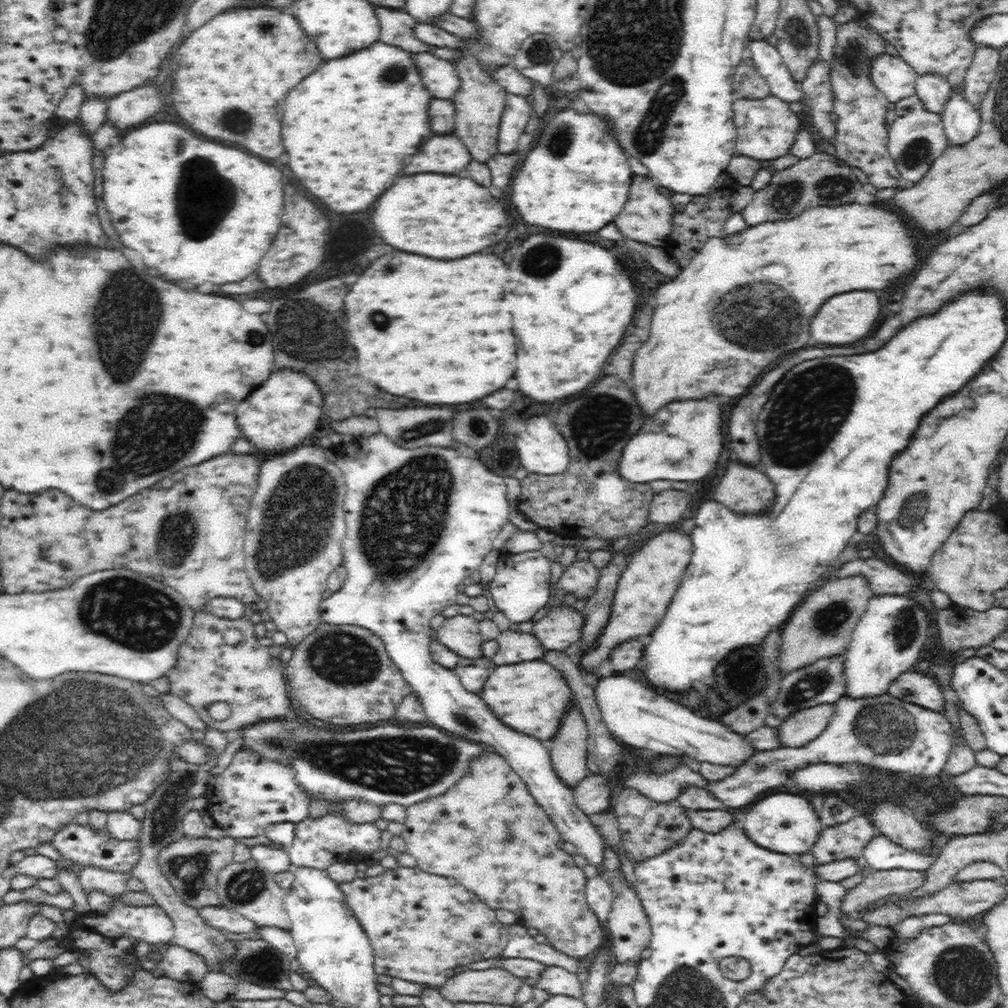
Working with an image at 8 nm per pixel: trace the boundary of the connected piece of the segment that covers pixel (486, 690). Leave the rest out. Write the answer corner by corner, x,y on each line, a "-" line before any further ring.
543,659
494,667
480,692
484,703
500,721
522,734
545,742
560,728
560,720
574,699
562,672

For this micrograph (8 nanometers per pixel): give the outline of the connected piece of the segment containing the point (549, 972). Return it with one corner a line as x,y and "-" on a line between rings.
547,966
540,979
535,987
546,990
550,995
565,995
578,999
583,996
582,982
578,980
577,973

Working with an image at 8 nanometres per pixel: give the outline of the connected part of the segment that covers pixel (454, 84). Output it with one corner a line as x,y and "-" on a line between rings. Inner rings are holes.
414,53
413,61
430,94
434,98
451,100
460,84
460,77
453,63
429,53

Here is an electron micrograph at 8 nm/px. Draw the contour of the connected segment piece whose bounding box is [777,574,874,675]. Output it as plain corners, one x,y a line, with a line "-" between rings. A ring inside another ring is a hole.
862,574
828,580
810,596
806,596
806,602
802,602
792,612
792,616
780,630
782,644
777,660
779,672
788,675
816,660
843,654
850,644
856,624
873,596
874,590
871,590
871,586

